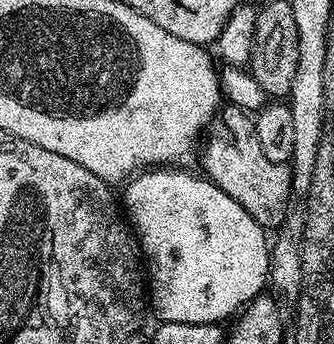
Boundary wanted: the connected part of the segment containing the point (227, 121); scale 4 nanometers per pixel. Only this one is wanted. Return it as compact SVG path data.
M231 104L220 110L219 120L208 130L200 146L199 161L200 157L201 165L205 168L202 169L204 176L231 195L231 199L235 199L235 203L239 203L239 207L251 215L251 219L266 227L279 227L284 223L291 208L290 166L271 163L271 159L263 155L255 135L253 117L246 110Z

